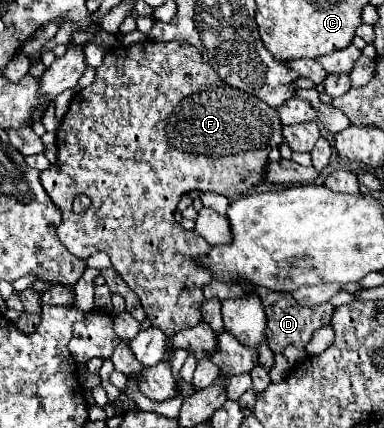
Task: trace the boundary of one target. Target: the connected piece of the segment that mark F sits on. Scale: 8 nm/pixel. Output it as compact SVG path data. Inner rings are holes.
M144 41L144 43L138 43L138 45L130 45L130 47L120 45L120 47L111 48L104 56L102 65L96 69L95 80L90 87L78 91L72 97L70 107L68 107L66 115L62 117L60 127L56 131L58 163L52 165L52 169L46 169L44 173L40 173L40 179L42 179L42 185L44 185L46 193L50 195L52 203L62 213L62 223L58 225L56 235L60 237L60 243L78 259L88 259L96 251L106 251L108 253L108 257L112 261L112 267L120 273L120 277L126 281L126 285L138 295L144 311L148 313L148 319L150 319L152 327L158 327L166 335L168 351L162 357L162 361L170 363L170 359L172 359L172 337L178 331L188 329L188 327L196 327L202 321L202 313L200 313L200 307L202 307L202 301L204 301L202 287L212 281L212 277L208 277L208 273L204 273L204 269L200 269L196 265L196 261L194 261L196 257L202 257L204 253L208 253L210 245L196 231L182 229L182 225L176 223L176 219L174 219L174 211L176 211L176 205L178 205L180 197L184 193L190 193L190 191L214 191L214 193L220 193L220 195L224 195L228 199L244 195L252 187L264 183L264 167L268 165L268 153L270 153L270 149L280 147L282 141L284 141L284 137L282 137L282 123L280 123L278 111L274 107L266 105L264 101L260 101L258 97L226 85L218 77L218 73L208 63L204 63L204 59L198 53L198 49L194 45L190 45L190 43L180 43L180 41L164 41L164 43ZM78 195L90 197L90 207L84 213L74 213L72 211L72 201Z

